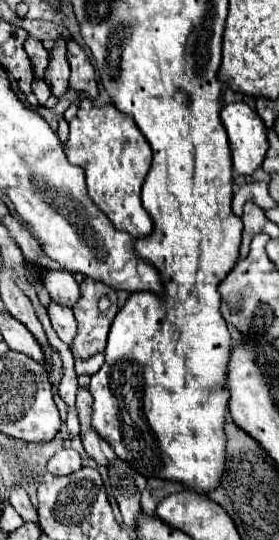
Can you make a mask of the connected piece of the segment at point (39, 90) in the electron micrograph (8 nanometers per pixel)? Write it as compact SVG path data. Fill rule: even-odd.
M35 80L35 82L33 82L33 94L37 96L39 106L45 106L47 98L51 96L51 90L49 90L49 86L45 84L45 80Z

